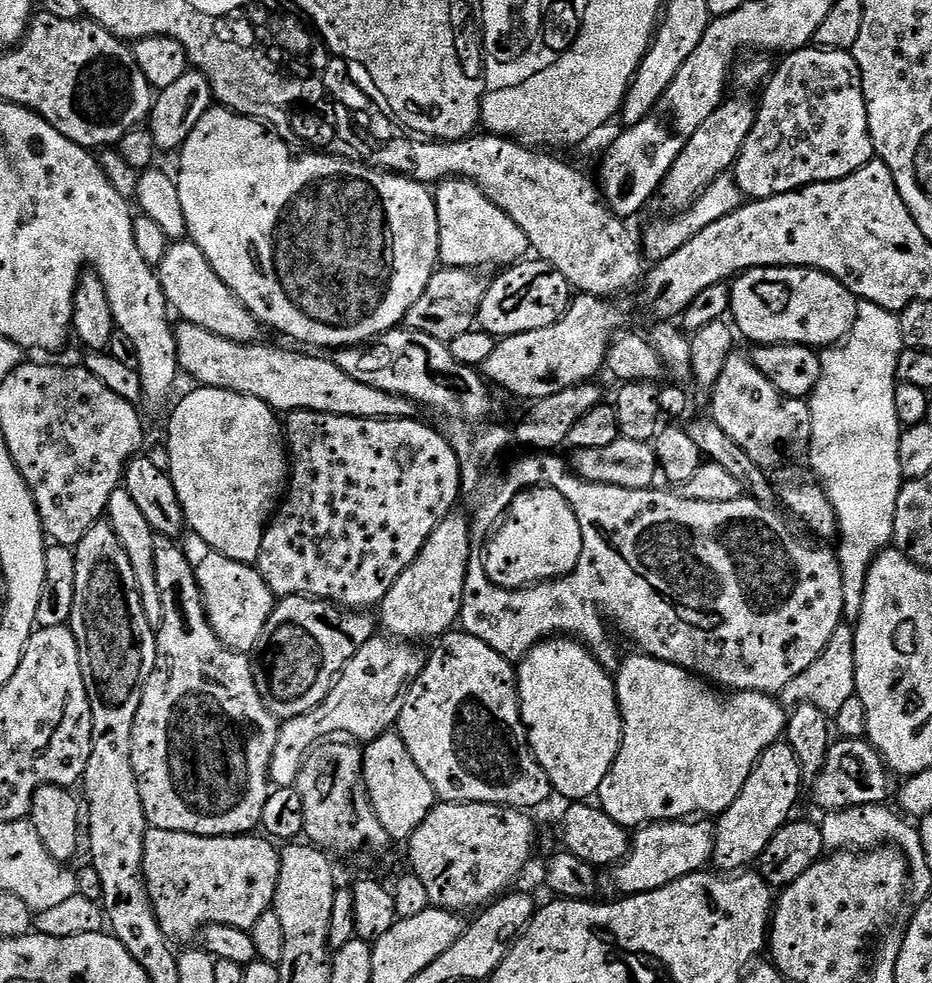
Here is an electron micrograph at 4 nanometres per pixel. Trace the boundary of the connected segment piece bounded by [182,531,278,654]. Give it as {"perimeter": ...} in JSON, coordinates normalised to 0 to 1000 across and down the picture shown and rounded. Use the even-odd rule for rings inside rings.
{"perimeter":[[[203,540],[196,546],[195,556],[204,576],[208,580],[208,584],[212,588],[215,603],[219,609],[219,619],[223,622],[223,632],[232,648],[251,663],[269,664],[274,660],[277,649],[281,649],[281,641],[285,637],[293,619],[298,613],[297,607],[292,605],[290,596],[281,588],[278,577],[251,572],[247,568],[242,568],[242,564],[226,557],[211,541]]]}

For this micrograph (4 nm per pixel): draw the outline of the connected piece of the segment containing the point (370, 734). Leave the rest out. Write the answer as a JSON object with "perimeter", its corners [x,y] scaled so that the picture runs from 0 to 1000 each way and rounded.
{"perimeter":[[[408,645],[395,651],[393,657],[388,657],[388,661],[384,661],[384,665],[380,665],[380,669],[376,669],[376,673],[365,683],[362,694],[354,702],[354,706],[340,720],[324,726],[320,730],[311,730],[302,736],[298,759],[294,759],[294,767],[288,780],[289,795],[296,802],[317,802],[318,792],[332,765],[340,757],[351,754],[362,747],[368,747],[382,755],[394,755],[406,751],[411,745],[424,742],[436,711],[436,701],[451,689],[457,674],[456,664],[451,664],[446,658],[445,654],[430,653],[424,649],[413,649]]]}

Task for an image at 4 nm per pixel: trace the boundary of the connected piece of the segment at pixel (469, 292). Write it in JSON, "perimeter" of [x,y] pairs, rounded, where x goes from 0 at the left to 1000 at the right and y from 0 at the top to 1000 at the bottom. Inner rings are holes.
{"perimeter":[[[477,273],[464,278],[461,287],[457,287],[457,295],[453,295],[453,303],[444,307],[436,322],[437,333],[448,340],[461,340],[461,344],[470,344],[477,348],[491,344],[495,340],[508,337],[515,325],[517,303],[521,303],[521,295],[526,288],[518,276],[505,273]]]}

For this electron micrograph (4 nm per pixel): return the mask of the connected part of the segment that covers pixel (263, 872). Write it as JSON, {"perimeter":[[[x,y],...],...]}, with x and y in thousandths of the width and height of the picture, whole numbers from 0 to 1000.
{"perimeter":[[[160,841],[155,858],[155,896],[159,898],[159,908],[163,915],[163,920],[167,924],[167,933],[174,942],[174,946],[179,950],[181,957],[193,962],[202,962],[206,955],[214,953],[220,944],[227,940],[241,940],[252,944],[269,946],[273,938],[281,934],[292,924],[292,915],[296,913],[296,902],[298,901],[298,889],[300,888],[300,869],[297,860],[291,854],[279,848],[263,848],[260,850],[214,850],[212,848],[200,848],[198,846],[188,846],[187,844],[170,844]]]}

